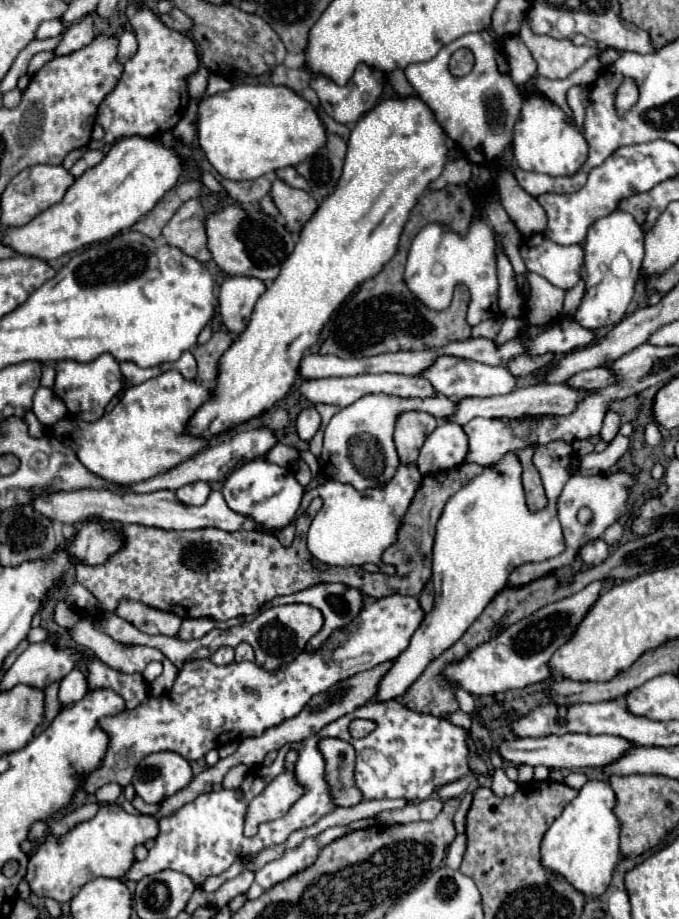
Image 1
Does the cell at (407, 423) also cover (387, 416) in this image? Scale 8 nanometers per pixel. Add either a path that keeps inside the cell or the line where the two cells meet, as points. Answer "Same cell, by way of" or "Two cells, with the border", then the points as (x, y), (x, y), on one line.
Two cells, with the border (400, 464), (394, 442), (397, 419), (403, 413), (420, 411), (433, 415), (433, 417), (441, 421)

